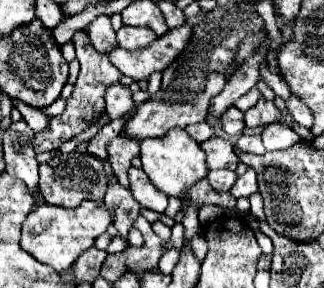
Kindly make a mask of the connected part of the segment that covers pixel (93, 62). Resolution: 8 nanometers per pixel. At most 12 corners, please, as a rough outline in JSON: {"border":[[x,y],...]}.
{"border":[[80,30],[72,36],[80,76],[60,116],[34,136],[52,152],[104,112],[122,72]]}

